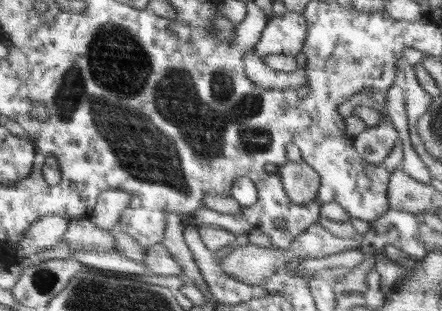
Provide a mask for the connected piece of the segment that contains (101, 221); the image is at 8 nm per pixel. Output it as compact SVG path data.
M110 187L99 194L89 220L98 228L110 230L117 227L122 212L129 204L130 195L124 189Z

